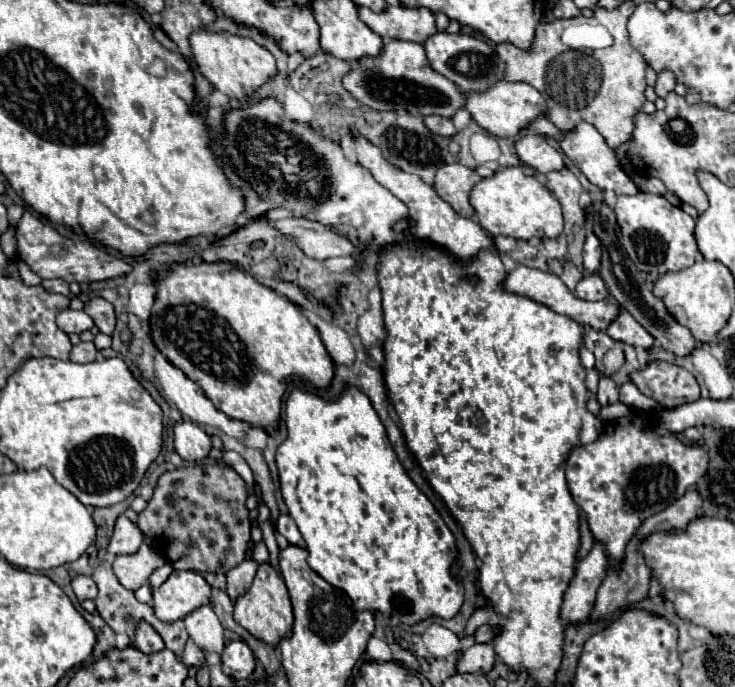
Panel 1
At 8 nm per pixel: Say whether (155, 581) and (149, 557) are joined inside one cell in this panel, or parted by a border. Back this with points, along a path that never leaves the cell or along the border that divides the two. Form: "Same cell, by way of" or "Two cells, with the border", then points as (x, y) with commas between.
Two cells, with the border (149, 585), (150, 575), (152, 575), (152, 573), (154, 573), (156, 569), (159, 569), (160, 567), (162, 567), (162, 565), (165, 565), (167, 562)

